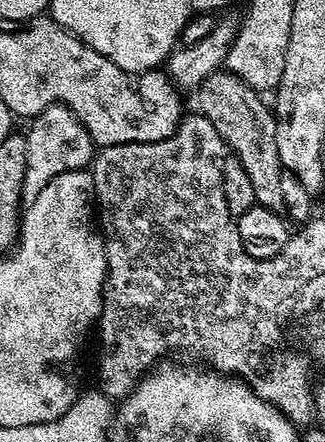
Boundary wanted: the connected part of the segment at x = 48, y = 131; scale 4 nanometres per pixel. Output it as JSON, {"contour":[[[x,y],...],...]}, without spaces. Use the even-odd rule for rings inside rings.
{"contour":[[[54,103],[39,115],[33,116],[29,123],[30,128],[25,128],[24,131],[26,168],[22,186],[22,203],[26,205],[36,201],[40,189],[44,189],[44,185],[48,185],[48,181],[60,177],[60,173],[89,168],[96,155],[96,145],[90,140],[90,135],[84,129],[84,125],[63,103]]]}

